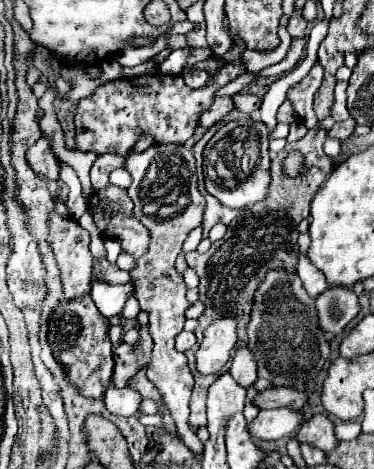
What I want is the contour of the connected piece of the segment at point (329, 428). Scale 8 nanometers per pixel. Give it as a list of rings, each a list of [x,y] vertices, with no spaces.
[[[327,414],[311,416],[297,432],[297,440],[317,446],[321,450],[335,450],[335,446],[339,446],[339,440],[335,436],[335,424]]]

